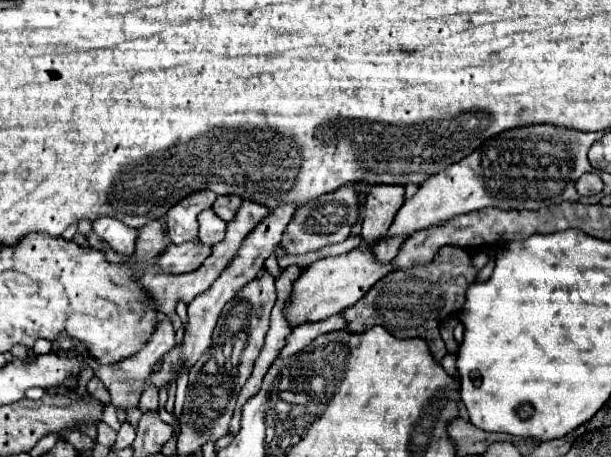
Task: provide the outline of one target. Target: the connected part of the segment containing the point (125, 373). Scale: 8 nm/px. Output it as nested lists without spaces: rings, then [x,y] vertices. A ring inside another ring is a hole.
[[[162,319],[164,323],[158,327],[158,331],[154,331],[154,335],[150,337],[150,343],[146,343],[146,347],[136,355],[136,357],[130,357],[130,359],[124,359],[124,361],[118,361],[118,363],[108,363],[108,365],[100,365],[98,369],[94,367],[94,375],[102,379],[102,383],[106,385],[110,397],[112,397],[112,405],[124,413],[128,413],[130,409],[136,409],[138,407],[138,401],[140,401],[140,393],[146,385],[146,379],[148,375],[152,373],[152,367],[156,365],[158,359],[162,359],[162,355],[172,349],[176,345],[174,341],[174,329],[172,329],[172,323],[170,319]]]

